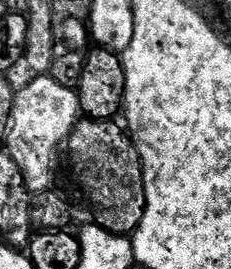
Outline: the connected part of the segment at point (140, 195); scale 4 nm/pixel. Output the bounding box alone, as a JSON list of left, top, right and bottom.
[65,118,146,235]

